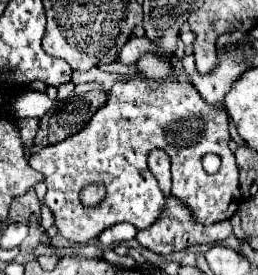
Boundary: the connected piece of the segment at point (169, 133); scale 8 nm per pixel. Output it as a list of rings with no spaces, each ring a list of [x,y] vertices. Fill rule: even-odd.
[[[136,78],[136,80],[116,82],[108,94],[106,106],[102,106],[92,116],[92,120],[88,122],[88,126],[84,130],[80,130],[78,134],[74,134],[54,146],[36,150],[30,156],[30,166],[46,176],[46,182],[48,182],[46,204],[54,212],[60,234],[70,242],[86,244],[88,240],[100,236],[106,228],[110,228],[118,222],[130,222],[138,230],[144,230],[162,216],[162,212],[166,208],[166,196],[158,188],[158,182],[148,168],[148,154],[154,148],[160,148],[170,156],[170,164],[172,164],[170,194],[174,198],[178,198],[190,212],[194,212],[192,218],[196,222],[208,226],[208,224],[232,218],[242,202],[242,192],[240,192],[240,184],[238,184],[236,158],[230,152],[228,142],[230,142],[228,114],[222,108],[216,110],[214,106],[208,106],[192,84],[156,82],[156,80]],[[206,154],[218,154],[222,158],[222,164],[216,174],[208,174],[202,168],[202,158]],[[96,180],[104,180],[106,198],[100,206],[96,206],[96,210],[84,210],[84,206],[80,206],[80,190],[88,182],[96,182]]]

